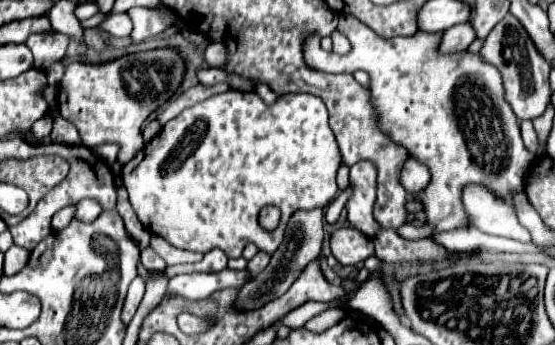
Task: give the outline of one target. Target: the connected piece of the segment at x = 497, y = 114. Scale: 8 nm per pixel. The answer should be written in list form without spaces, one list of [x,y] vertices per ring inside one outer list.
[[[340,16],[338,30],[352,44],[346,56],[324,52],[320,48],[320,36],[310,36],[304,42],[304,60],[310,68],[322,72],[352,74],[356,70],[366,70],[370,74],[372,102],[376,104],[380,126],[396,144],[402,144],[412,158],[430,168],[432,182],[428,184],[428,190],[420,194],[430,230],[454,230],[468,226],[468,218],[460,202],[460,190],[464,184],[480,182],[506,200],[510,200],[514,190],[524,190],[524,178],[534,156],[522,144],[520,122],[504,98],[504,84],[496,66],[490,66],[490,62],[484,62],[478,52],[470,50],[462,50],[460,54],[440,54],[436,50],[436,46],[440,46],[440,34],[424,34],[418,30],[414,36],[396,36],[386,40],[352,16]]]

